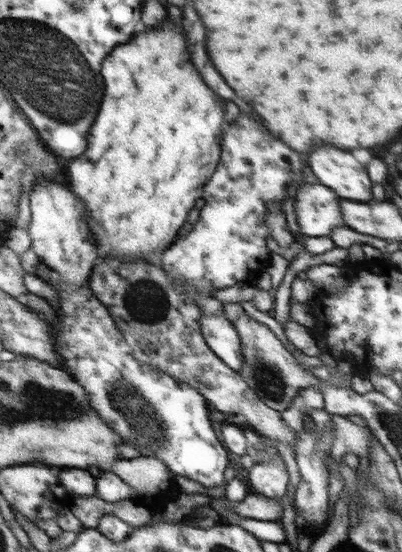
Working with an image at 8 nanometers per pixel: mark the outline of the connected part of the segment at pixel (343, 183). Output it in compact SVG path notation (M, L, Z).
M316 147L308 155L308 165L316 176L317 183L328 186L338 197L354 202L368 202L372 199L372 185L366 177L366 169L350 153Z

